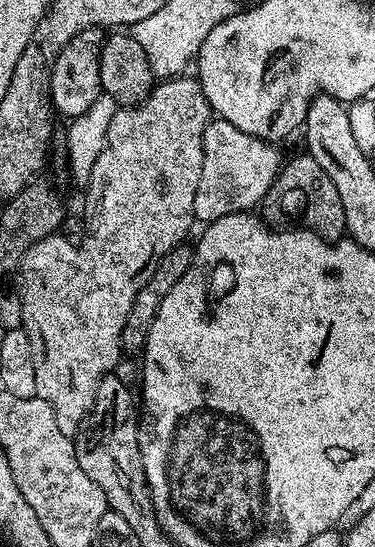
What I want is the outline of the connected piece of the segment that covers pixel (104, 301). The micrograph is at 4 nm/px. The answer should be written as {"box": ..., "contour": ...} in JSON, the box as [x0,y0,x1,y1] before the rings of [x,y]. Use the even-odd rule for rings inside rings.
{"box":[18,77,214,436],"contour":[[[168,77],[157,82],[153,86],[152,92],[140,103],[117,106],[114,117],[110,121],[110,129],[106,133],[106,145],[102,153],[98,153],[98,161],[94,161],[94,173],[90,184],[92,191],[92,228],[84,235],[84,240],[75,247],[68,239],[63,239],[63,234],[47,235],[42,241],[38,241],[24,254],[18,268],[20,275],[20,287],[18,294],[22,313],[20,321],[25,333],[29,335],[34,359],[36,394],[49,403],[57,417],[58,426],[62,433],[68,436],[75,436],[76,430],[84,422],[88,412],[94,405],[94,393],[98,393],[98,381],[106,374],[115,372],[116,362],[122,356],[122,329],[126,325],[126,313],[130,313],[130,305],[134,305],[134,297],[142,285],[154,273],[158,261],[167,251],[174,247],[181,246],[185,242],[184,234],[191,229],[194,224],[194,193],[198,193],[198,177],[202,177],[202,137],[206,133],[206,125],[212,122],[214,112],[208,103],[208,98],[202,93],[202,85],[195,77]]]}

